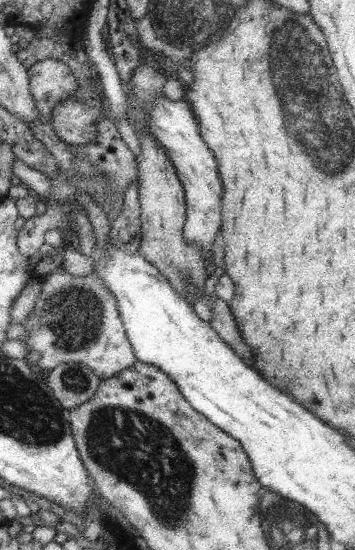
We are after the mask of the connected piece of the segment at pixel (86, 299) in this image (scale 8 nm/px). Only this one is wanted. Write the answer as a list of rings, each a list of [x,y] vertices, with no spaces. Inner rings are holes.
[[[59,268],[47,278],[33,278],[41,282],[41,290],[35,307],[22,326],[29,333],[29,340],[25,342],[27,353],[39,353],[35,368],[53,370],[73,362],[87,366],[105,382],[135,365],[136,355],[125,334],[115,295],[101,278],[97,278],[97,274],[75,277]]]

